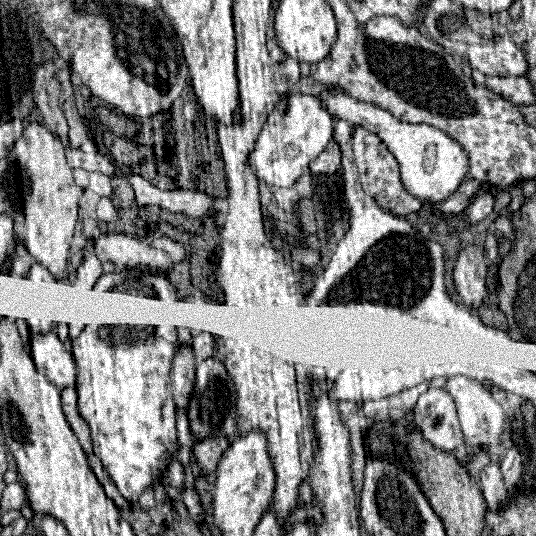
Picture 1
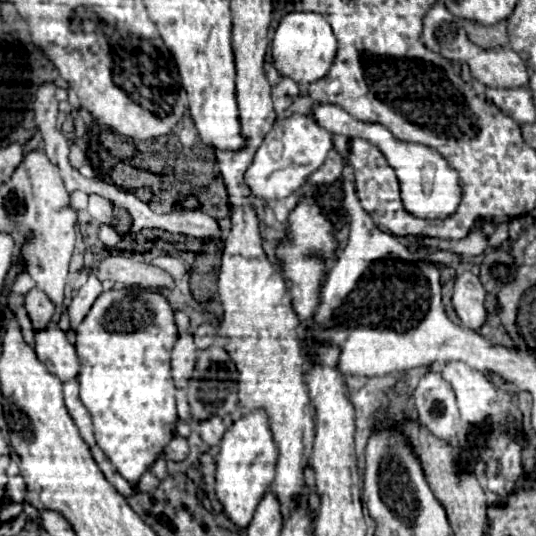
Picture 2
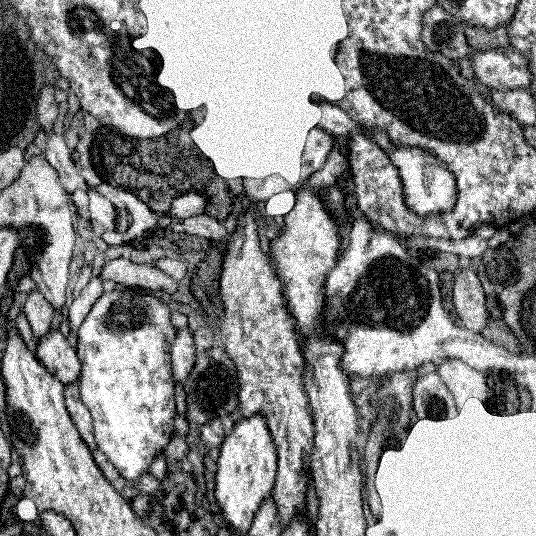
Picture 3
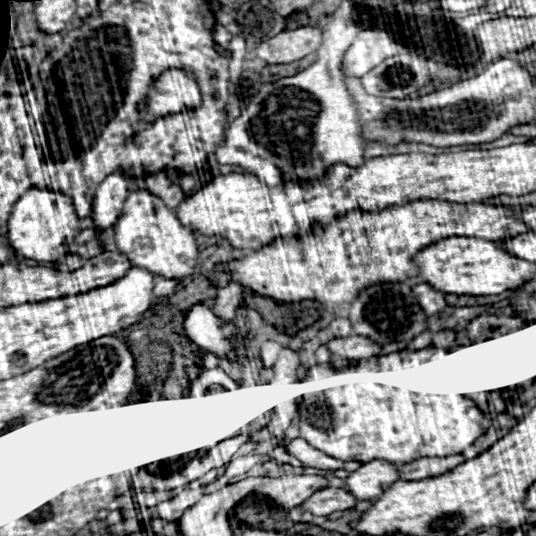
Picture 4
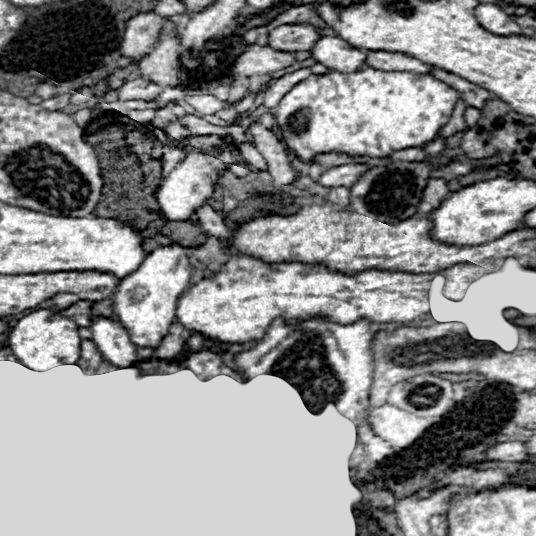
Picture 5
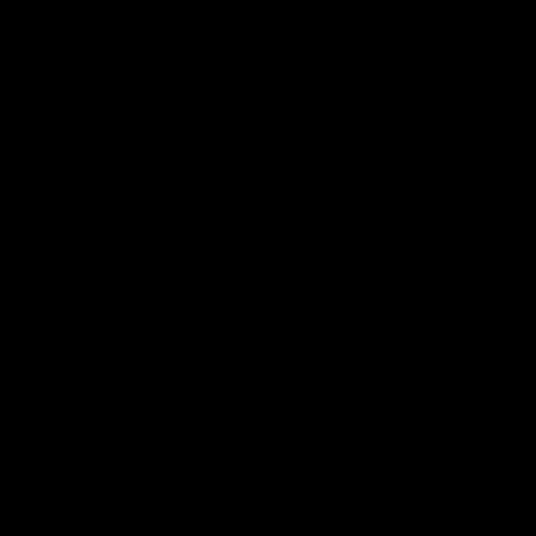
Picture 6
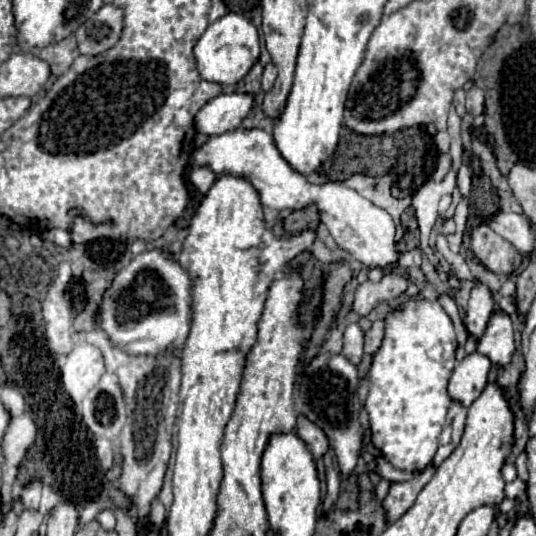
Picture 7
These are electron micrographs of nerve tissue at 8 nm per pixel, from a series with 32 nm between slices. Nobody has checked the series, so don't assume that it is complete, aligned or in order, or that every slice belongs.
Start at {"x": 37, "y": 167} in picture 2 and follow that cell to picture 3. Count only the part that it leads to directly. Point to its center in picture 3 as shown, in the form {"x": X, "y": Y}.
{"x": 37, "y": 199}

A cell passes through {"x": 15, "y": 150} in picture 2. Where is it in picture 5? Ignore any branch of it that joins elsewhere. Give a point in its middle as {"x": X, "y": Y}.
{"x": 144, "y": 31}

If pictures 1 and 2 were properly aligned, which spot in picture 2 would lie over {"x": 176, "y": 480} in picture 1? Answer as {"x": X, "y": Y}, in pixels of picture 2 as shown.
{"x": 178, "y": 455}

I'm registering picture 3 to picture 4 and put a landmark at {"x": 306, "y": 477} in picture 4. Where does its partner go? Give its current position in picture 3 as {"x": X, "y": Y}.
{"x": 64, "y": 298}

